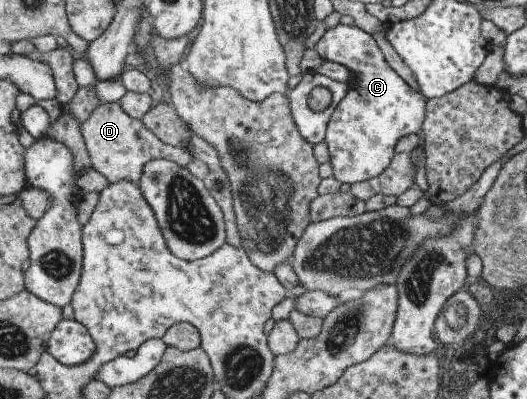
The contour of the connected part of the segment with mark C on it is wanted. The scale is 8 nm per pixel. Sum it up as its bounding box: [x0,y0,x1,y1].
[313,23,425,185]

